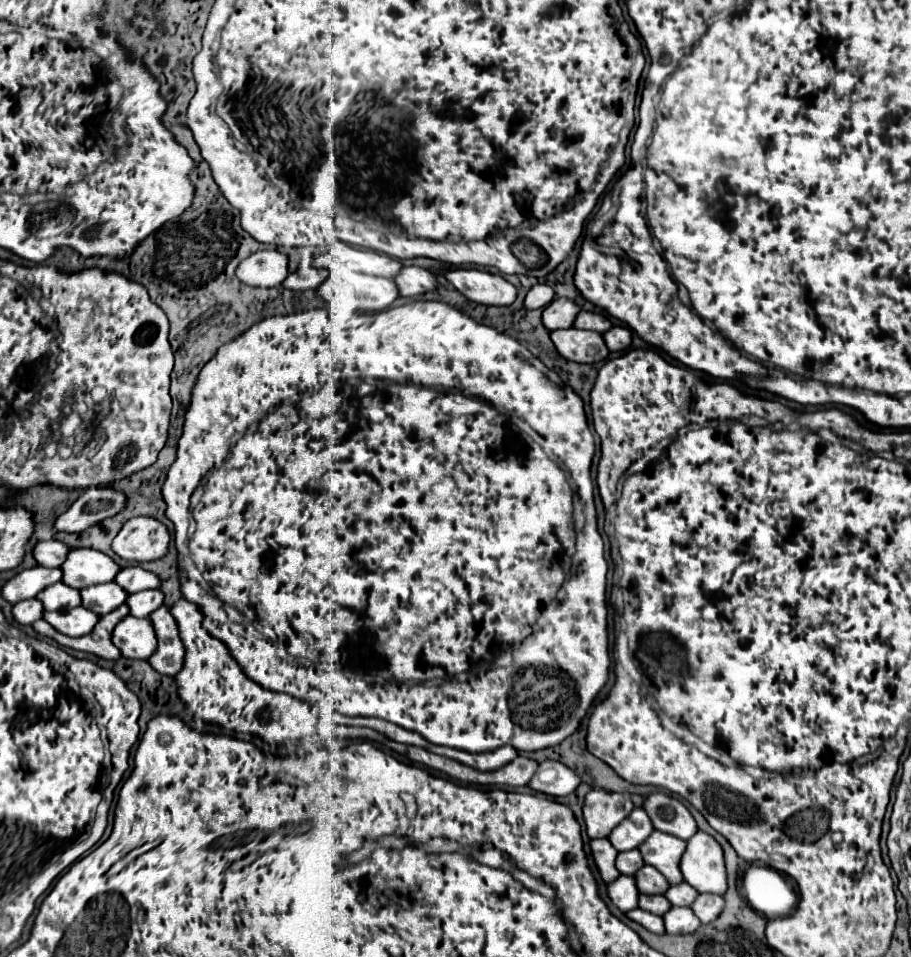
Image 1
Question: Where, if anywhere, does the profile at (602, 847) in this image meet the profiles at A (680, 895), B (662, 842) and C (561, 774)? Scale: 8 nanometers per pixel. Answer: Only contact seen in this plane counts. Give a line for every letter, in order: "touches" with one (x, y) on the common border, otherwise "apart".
A: apart
B: apart
C: apart

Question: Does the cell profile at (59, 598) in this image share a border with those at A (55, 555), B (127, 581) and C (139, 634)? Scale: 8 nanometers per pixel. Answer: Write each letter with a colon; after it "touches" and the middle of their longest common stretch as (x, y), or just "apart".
A: apart
B: apart
C: apart

